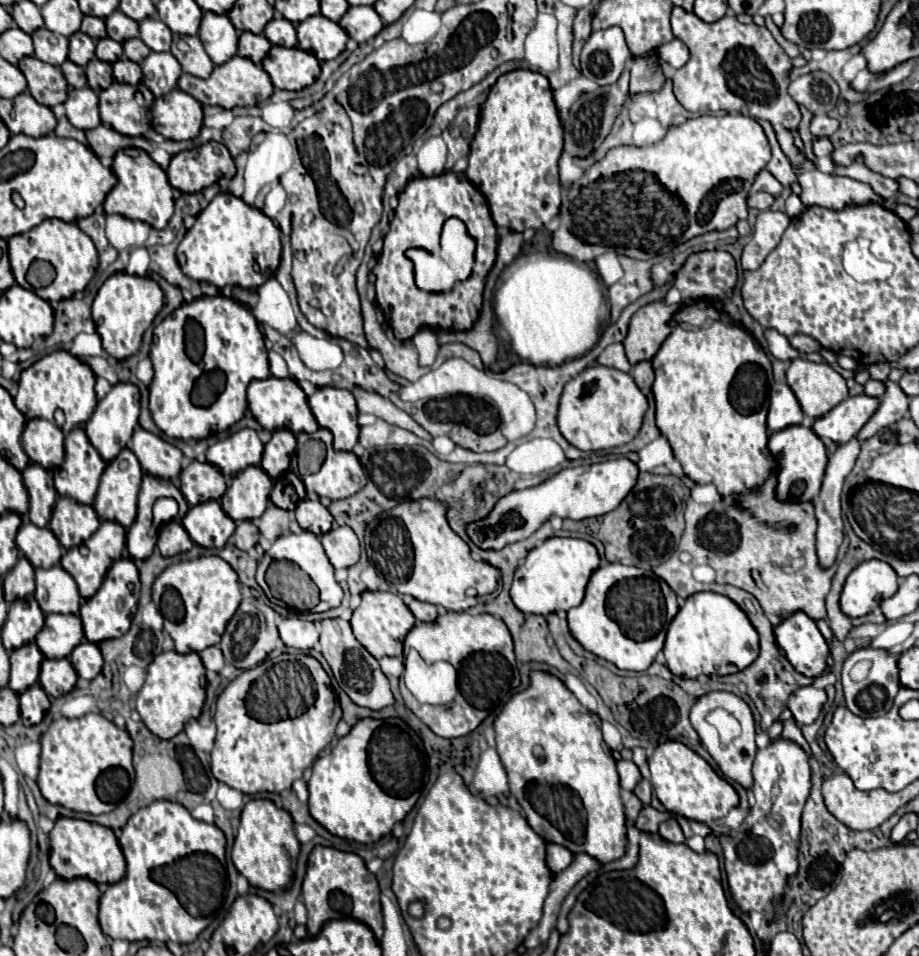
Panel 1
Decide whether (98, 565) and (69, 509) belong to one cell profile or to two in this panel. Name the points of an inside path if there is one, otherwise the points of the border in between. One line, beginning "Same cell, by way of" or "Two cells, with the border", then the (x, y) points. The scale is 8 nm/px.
Two cells, with the border (64, 551), (77, 547), (84, 543), (86, 539), (89, 539), (92, 533), (95, 533), (96, 529), (100, 527), (101, 520)

